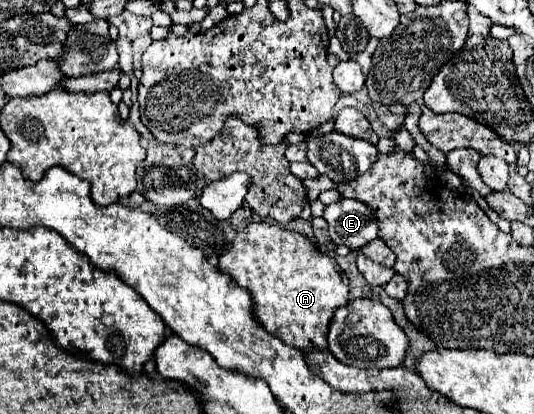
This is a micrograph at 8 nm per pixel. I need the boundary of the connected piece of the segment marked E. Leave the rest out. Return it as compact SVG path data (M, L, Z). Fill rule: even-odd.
M340 198L326 206L324 218L330 224L330 238L334 244L346 244L350 250L358 250L378 238L376 214L360 200Z

